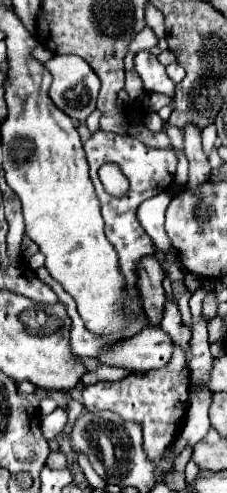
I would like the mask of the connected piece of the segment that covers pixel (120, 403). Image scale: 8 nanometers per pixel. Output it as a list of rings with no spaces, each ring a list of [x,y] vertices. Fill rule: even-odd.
[[[175,345],[173,359],[169,365],[149,371],[145,375],[131,375],[123,381],[97,381],[93,385],[83,387],[83,405],[87,411],[103,411],[109,409],[117,415],[121,415],[125,421],[137,421],[143,425],[143,447],[145,453],[155,459],[159,457],[177,437],[179,427],[185,421],[185,413],[189,407],[189,369],[185,363],[183,349]]]

